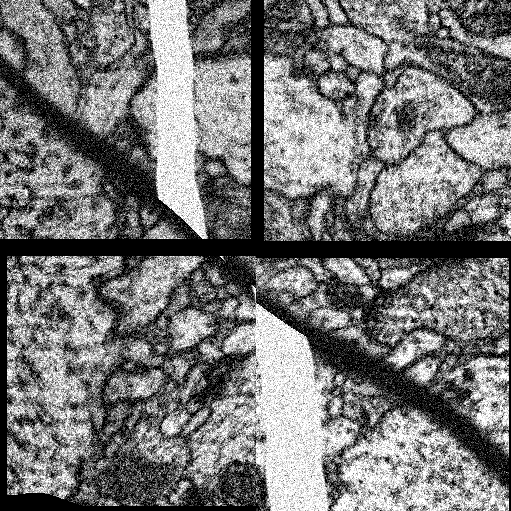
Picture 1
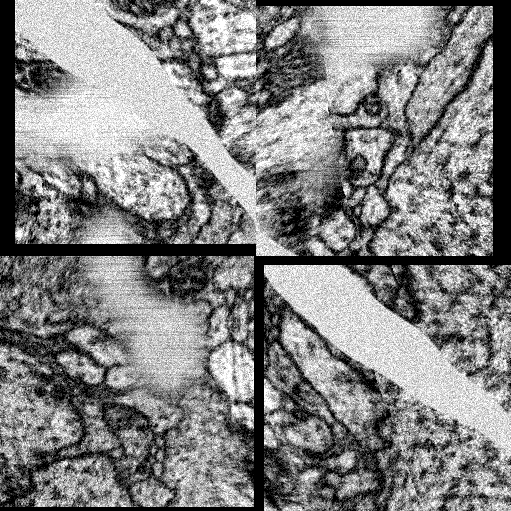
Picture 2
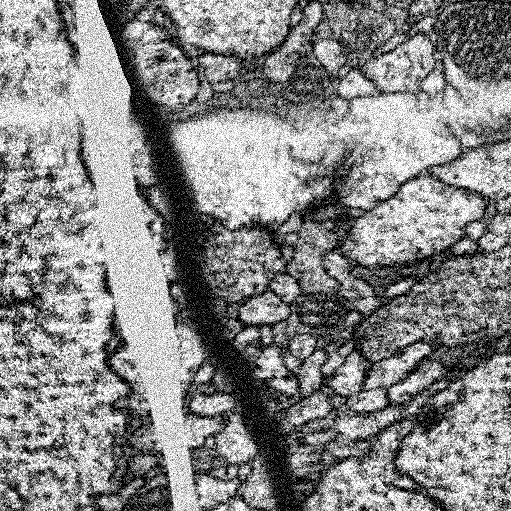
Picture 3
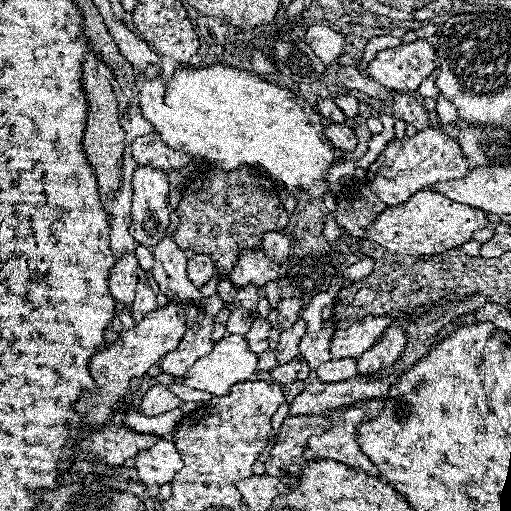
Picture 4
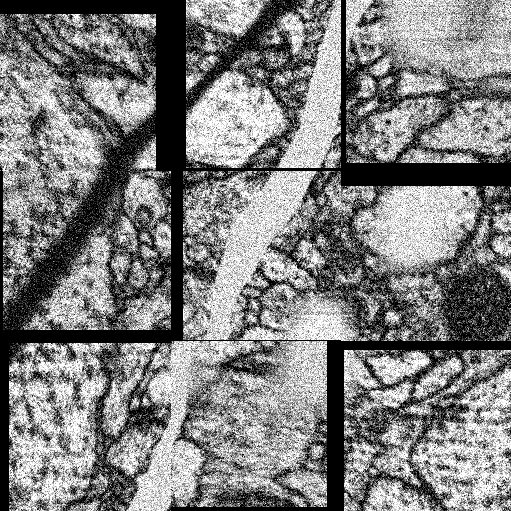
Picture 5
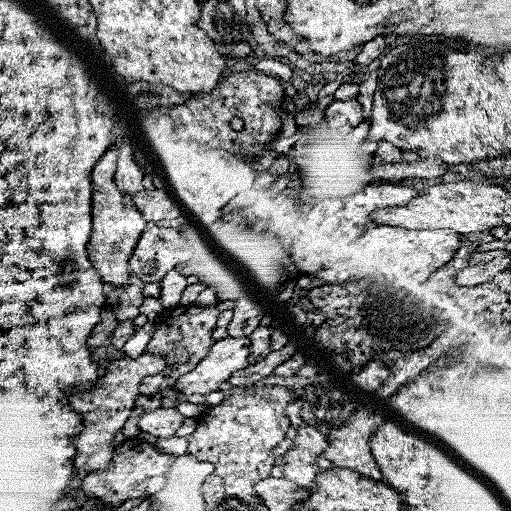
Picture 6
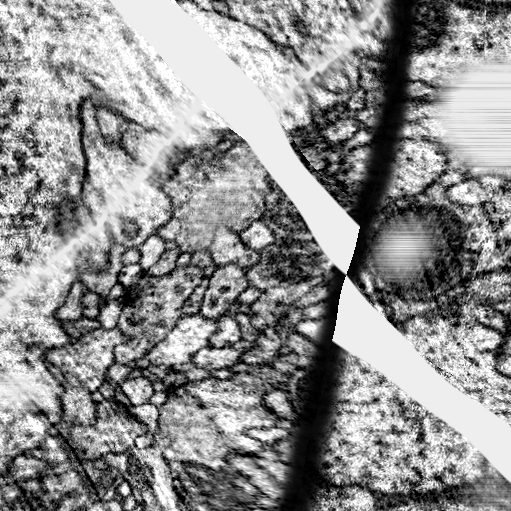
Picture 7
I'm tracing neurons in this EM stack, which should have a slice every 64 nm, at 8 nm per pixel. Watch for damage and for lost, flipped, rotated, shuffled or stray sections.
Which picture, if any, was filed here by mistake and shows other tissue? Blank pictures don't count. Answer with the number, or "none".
none

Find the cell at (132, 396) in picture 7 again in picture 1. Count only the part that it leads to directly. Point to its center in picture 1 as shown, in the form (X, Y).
(189, 327)

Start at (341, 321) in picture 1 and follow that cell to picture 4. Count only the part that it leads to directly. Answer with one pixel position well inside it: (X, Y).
(288, 311)

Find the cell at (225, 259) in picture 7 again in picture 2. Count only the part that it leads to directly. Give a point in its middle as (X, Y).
(232, 272)

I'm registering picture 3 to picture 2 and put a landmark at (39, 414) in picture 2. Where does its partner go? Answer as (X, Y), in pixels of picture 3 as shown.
(449, 442)

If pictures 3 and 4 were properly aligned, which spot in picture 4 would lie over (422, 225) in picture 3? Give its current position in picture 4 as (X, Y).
(432, 230)

